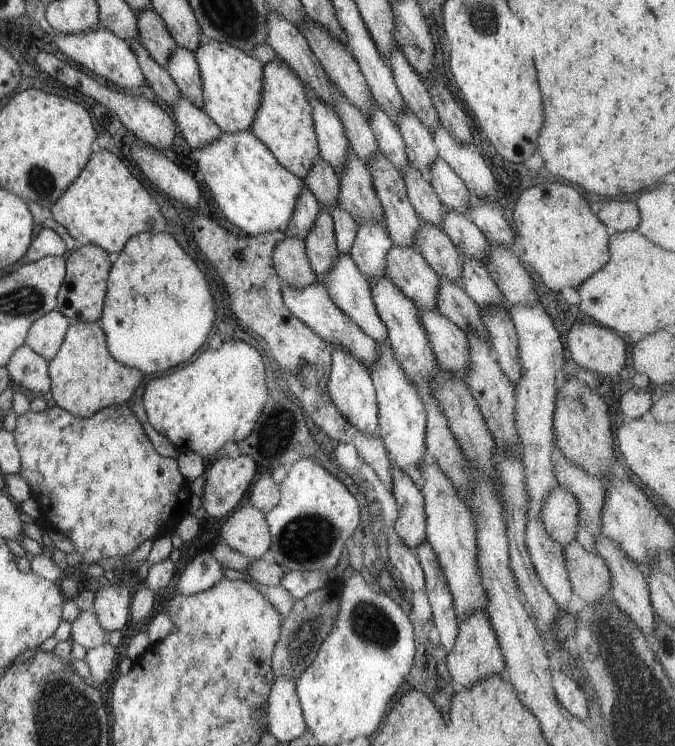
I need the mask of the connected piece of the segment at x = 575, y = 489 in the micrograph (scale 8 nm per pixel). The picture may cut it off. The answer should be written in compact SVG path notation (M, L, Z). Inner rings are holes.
M564 458L556 462L556 482L566 486L578 502L578 534L576 540L584 550L598 555L596 538L601 534L602 506L606 502L606 482L584 472L576 464L568 464Z

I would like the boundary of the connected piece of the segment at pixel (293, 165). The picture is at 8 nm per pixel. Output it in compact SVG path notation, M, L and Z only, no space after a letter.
M282 59L266 62L263 66L262 102L250 131L274 156L276 160L298 178L306 178L310 168L319 157L318 138L312 120L310 98L306 96L304 83Z

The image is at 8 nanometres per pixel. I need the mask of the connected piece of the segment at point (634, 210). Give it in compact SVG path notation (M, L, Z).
M607 198L602 201L597 217L606 228L618 231L636 231L641 221L639 208L626 198Z

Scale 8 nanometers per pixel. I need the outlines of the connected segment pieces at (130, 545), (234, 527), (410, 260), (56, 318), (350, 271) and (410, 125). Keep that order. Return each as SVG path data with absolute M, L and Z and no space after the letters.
M50 405L44 412L35 413L31 410L17 416L16 429L13 431L14 438L21 456L20 476L26 478L30 484L32 496L39 505L40 522L47 529L62 532L72 544L74 544L74 559L79 559L79 563L85 565L94 564L102 558L124 558L131 554L146 540L156 540L158 536L164 536L172 530L178 520L182 520L189 514L188 502L192 495L188 481L180 474L178 461L170 457L163 457L154 450L150 439L144 432L143 425L140 424L132 410L124 405L112 405L99 410L94 416L87 419L74 418L72 414L62 410L62 408Z
M248 504L228 515L221 536L222 543L253 559L262 559L272 546L265 513Z
M392 245L386 256L386 275L420 312L438 310L440 277L418 248Z
M58 309L50 311L32 323L25 344L49 361L58 352L68 328L74 323Z
M339 255L338 260L334 263L334 268L330 272L326 272L326 278L322 284L326 287L326 292L332 298L332 302L338 305L338 310L342 310L348 318L352 318L362 328L364 334L368 334L376 344L388 344L387 328L378 316L369 280L366 280L364 274L360 274L358 266L354 264L350 255Z
M408 107L398 116L396 124L405 142L409 165L430 180L430 168L439 157L433 134Z

